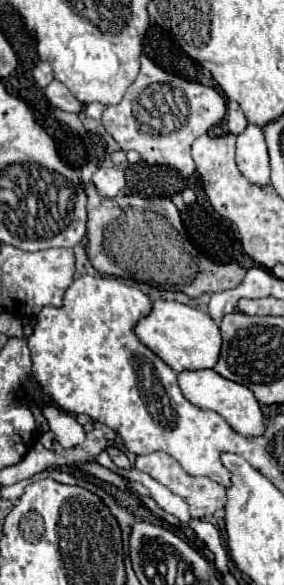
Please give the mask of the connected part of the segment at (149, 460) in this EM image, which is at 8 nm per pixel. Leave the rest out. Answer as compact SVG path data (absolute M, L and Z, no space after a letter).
M153 452L153 454L145 454L145 456L135 456L135 454L129 454L129 462L133 468L149 474L155 482L167 486L173 494L181 496L187 504L189 504L189 512L193 518L209 518L215 510L223 508L225 506L225 488L209 478L195 478L195 476L189 476L181 464L177 460L173 460L169 454L165 452Z

